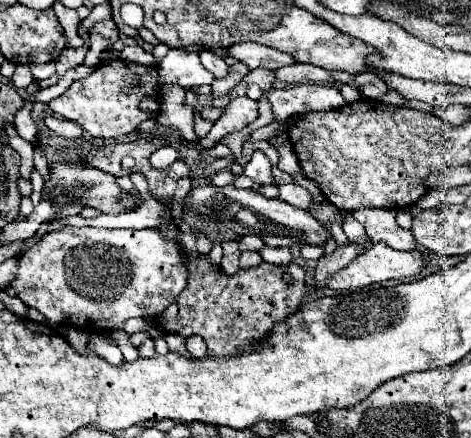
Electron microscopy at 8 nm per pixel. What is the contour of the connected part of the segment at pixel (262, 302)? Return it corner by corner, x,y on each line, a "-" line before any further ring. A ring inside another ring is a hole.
162,219
158,231
168,241
178,245
188,269
188,285
178,295
178,299
158,317
144,319
146,323
152,323
158,329
162,329
162,333
178,333
182,337
200,335
208,345
208,353
222,357
228,353
236,353
238,349
250,345
256,339
266,337
276,321
282,321
284,317
300,309
306,283
304,269
296,261
284,267
262,261
256,267
238,269
234,275
226,275
220,265
214,265
210,261
210,255
202,253
198,253
196,257
188,255
186,247
178,239
180,229
172,219
170,221
-
286,273
292,273
292,279
296,281
292,287
286,287
284,283

